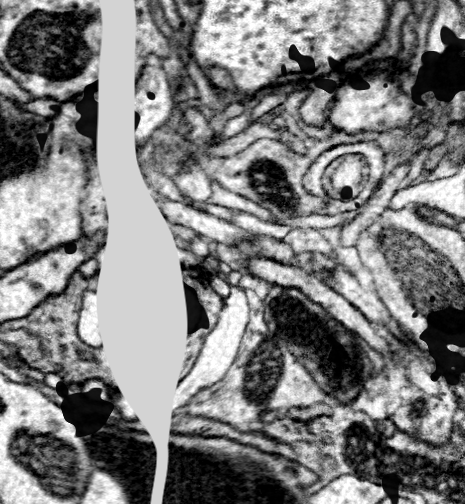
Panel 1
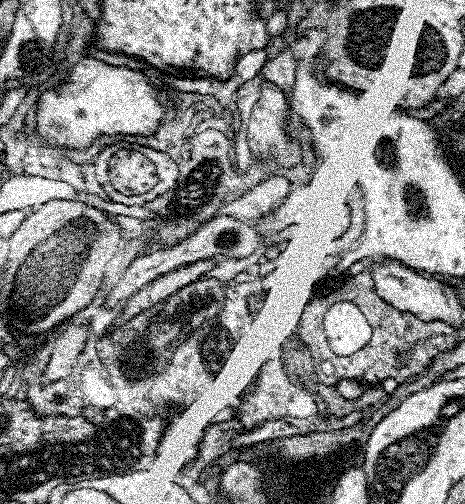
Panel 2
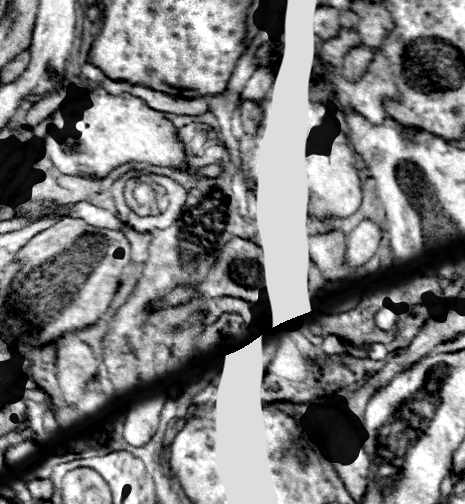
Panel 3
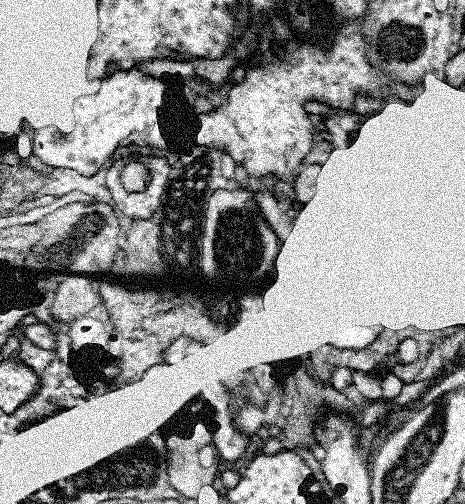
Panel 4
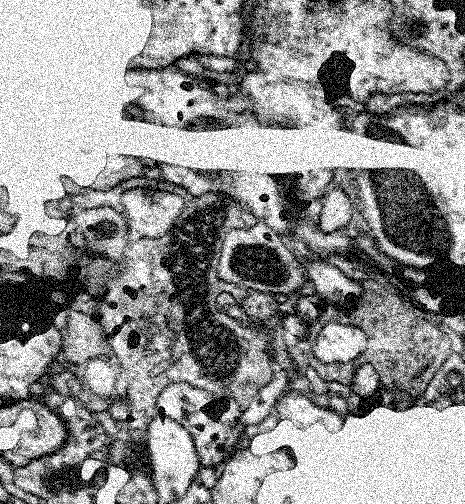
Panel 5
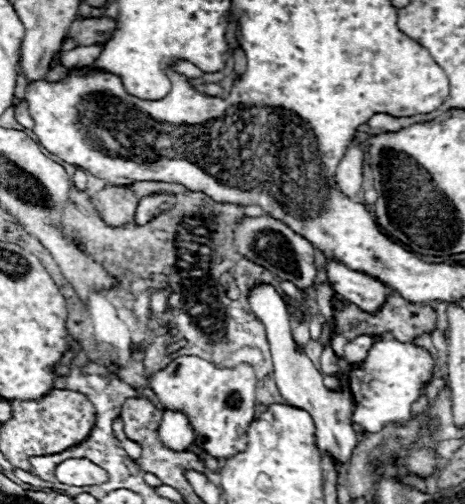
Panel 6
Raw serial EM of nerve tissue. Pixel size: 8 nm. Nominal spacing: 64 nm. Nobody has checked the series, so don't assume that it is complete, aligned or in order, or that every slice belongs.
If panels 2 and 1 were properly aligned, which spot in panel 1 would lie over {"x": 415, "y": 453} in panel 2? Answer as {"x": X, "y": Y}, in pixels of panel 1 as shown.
{"x": 28, "y": 448}

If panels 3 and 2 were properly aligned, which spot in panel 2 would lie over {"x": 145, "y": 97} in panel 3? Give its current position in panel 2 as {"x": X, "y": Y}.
{"x": 146, "y": 75}

